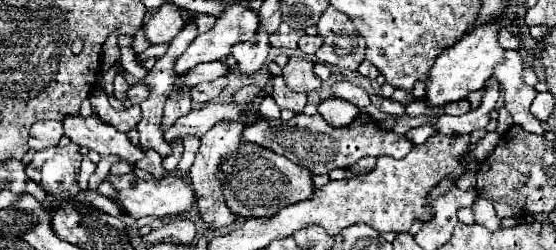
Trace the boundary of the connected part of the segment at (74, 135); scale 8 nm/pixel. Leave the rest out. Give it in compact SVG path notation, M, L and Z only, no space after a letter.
M73 114L63 118L63 128L65 136L71 138L73 144L77 146L87 146L89 150L99 152L103 158L109 154L117 154L131 164L137 164L143 158L143 150L133 146L129 138L115 130L115 126L103 122L97 114L91 114L87 118Z

